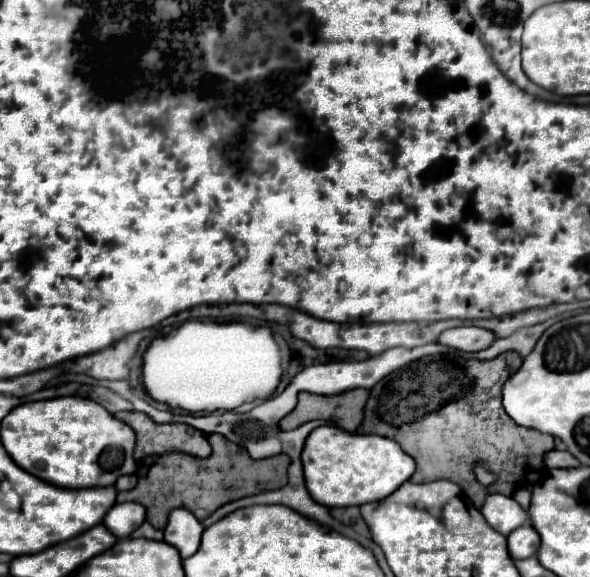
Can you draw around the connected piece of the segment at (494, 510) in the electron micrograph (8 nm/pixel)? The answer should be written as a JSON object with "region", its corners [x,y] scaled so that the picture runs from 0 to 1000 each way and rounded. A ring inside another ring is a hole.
{"region":[[[829,856],[815,880],[815,891],[832,915],[856,929],[893,905],[893,887],[869,863],[853,856]]]}

